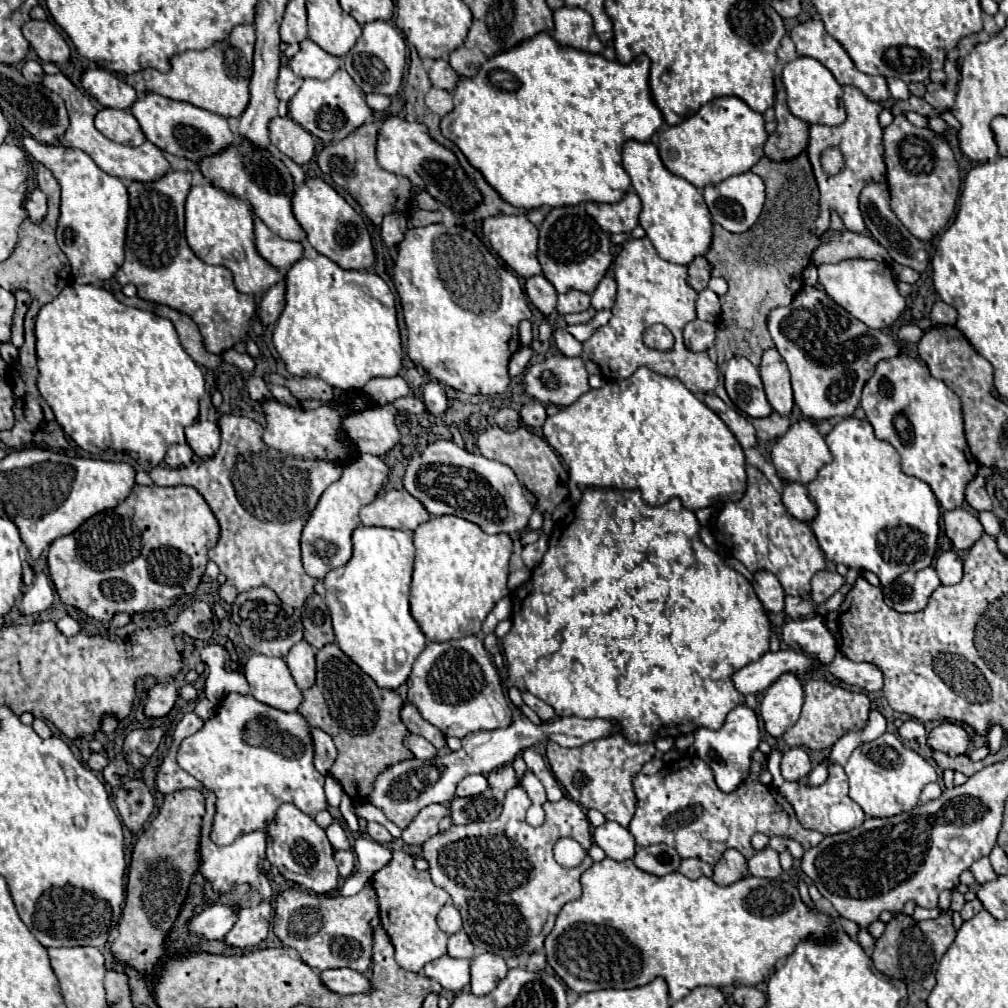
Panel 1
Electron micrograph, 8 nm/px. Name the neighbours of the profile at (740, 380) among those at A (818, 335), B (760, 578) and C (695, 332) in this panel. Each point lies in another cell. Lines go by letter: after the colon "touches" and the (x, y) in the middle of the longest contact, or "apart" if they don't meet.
A: apart
B: apart
C: apart

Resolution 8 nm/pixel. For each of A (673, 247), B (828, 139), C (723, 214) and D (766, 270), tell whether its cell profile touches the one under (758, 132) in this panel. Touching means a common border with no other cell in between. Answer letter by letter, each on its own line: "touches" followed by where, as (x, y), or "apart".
A: touches (674, 173)
B: apart
C: touches (724, 179)
D: touches (757, 162)

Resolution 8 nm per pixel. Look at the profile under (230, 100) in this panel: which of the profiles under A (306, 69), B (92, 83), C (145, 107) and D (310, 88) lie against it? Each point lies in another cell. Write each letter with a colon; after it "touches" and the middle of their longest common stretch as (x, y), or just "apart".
A: apart
B: touches (131, 86)
C: touches (186, 101)
D: apart

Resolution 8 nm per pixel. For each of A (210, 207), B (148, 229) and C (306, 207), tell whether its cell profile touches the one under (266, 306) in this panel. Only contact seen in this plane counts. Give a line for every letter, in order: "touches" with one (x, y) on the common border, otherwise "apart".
A: touches (271, 286)
B: touches (257, 307)
C: apart

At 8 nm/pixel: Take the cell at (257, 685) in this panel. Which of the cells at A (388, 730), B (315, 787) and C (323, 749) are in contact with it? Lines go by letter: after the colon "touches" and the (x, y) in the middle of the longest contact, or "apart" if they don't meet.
A: touches (301, 700)
B: touches (270, 705)
C: apart

